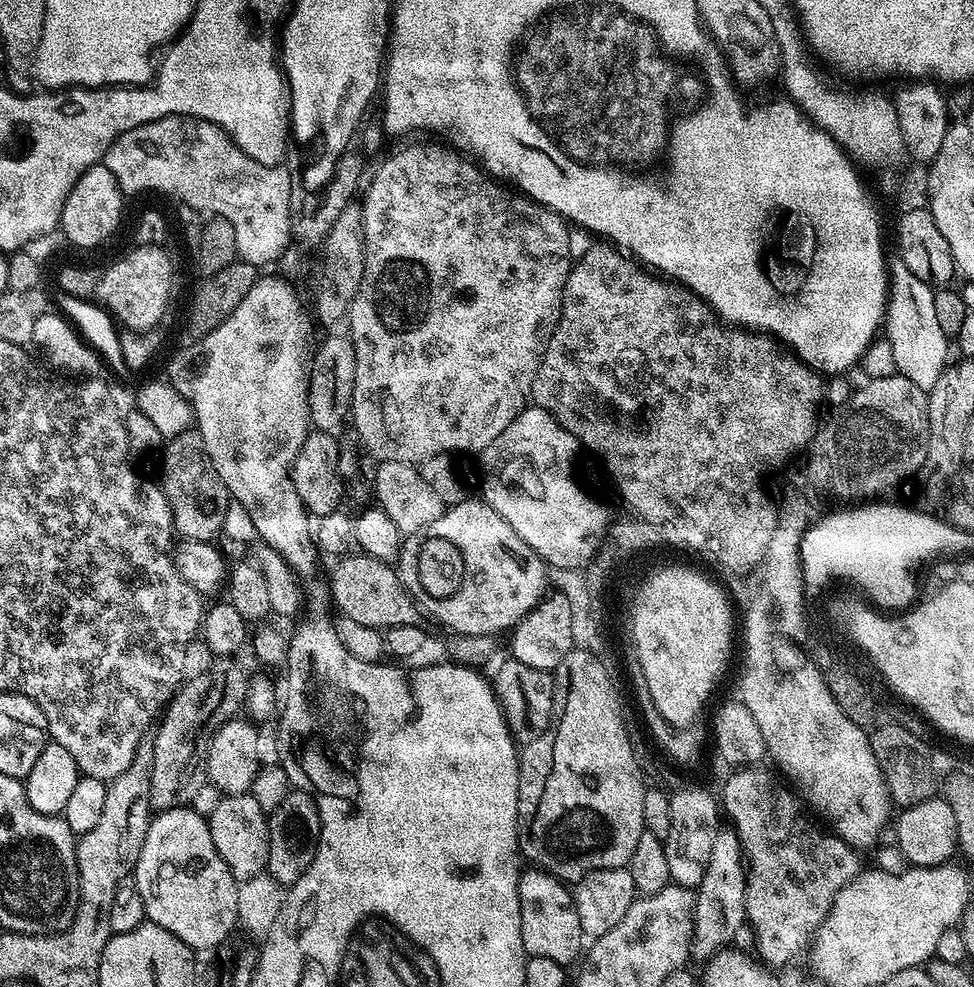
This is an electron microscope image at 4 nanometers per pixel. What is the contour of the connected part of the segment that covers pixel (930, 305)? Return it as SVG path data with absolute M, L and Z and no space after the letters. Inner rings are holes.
M900 259L890 264L890 279L887 281L887 304L882 321L883 331L888 331L888 348L892 351L895 371L901 376L915 380L920 388L929 390L938 381L948 359L950 338L942 334L938 318L934 315L934 289L931 284L914 278Z

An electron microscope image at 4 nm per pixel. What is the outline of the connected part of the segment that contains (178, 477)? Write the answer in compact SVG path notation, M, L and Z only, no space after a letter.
M195 430L182 432L163 445L163 452L159 479L172 511L173 529L185 540L211 541L212 535L221 531L230 497L226 486L222 486L218 474L212 468L212 463L208 461L202 434Z

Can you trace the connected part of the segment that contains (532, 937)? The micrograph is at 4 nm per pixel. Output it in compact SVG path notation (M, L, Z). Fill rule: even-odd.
M532 866L521 871L518 902L522 922L522 946L525 953L538 958L554 958L554 962L565 966L571 965L571 960L580 952L582 933L569 885L563 880L556 879L549 872Z

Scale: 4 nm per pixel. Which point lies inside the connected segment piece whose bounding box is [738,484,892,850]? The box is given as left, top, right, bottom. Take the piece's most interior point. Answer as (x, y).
(829, 760)

